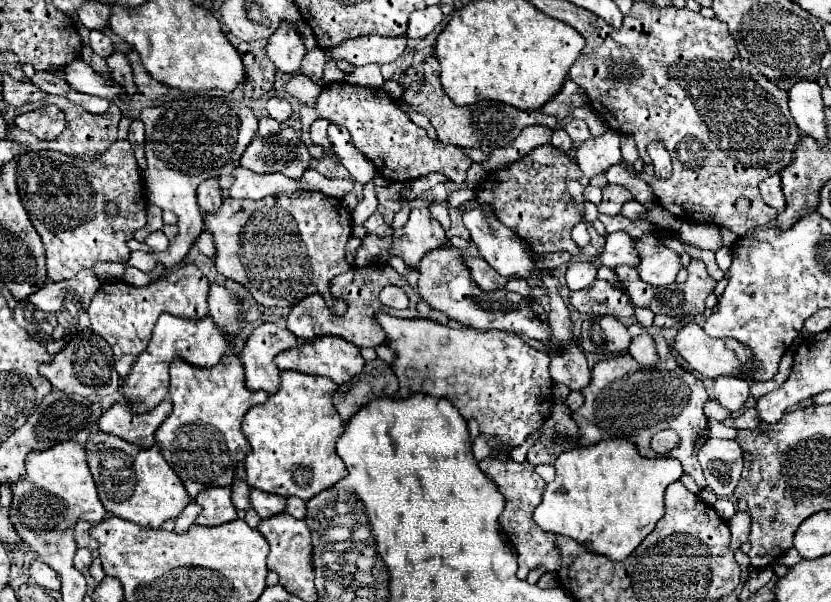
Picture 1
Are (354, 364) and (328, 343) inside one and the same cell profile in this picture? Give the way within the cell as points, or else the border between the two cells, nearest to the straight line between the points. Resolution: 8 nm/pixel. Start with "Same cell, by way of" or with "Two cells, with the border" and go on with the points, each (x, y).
Same cell, by way of (330, 356)

